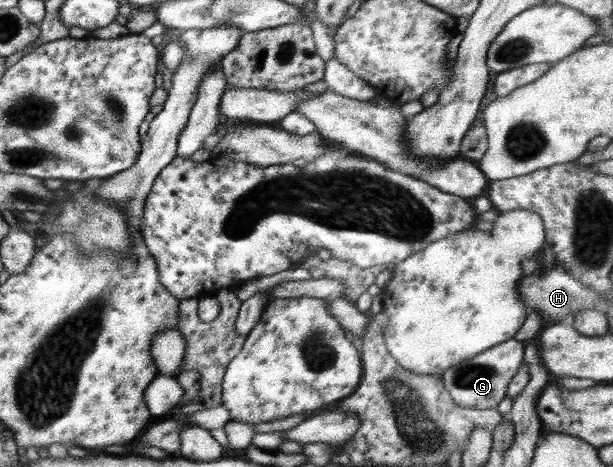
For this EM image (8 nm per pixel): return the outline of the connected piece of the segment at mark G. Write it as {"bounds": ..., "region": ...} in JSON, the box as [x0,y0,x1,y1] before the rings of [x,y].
{"bounds":[441,339,526,409],"region":[[[510,339],[484,350],[467,361],[449,366],[442,372],[441,379],[452,400],[464,408],[496,409],[500,401],[507,396],[507,386],[525,360],[525,345],[526,342]]]}

